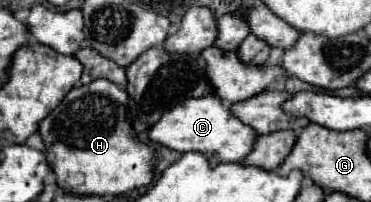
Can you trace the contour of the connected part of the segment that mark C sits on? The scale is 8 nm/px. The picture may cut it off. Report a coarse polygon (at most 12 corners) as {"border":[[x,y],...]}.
{"border":[[212,94],[162,114],[148,138],[216,164],[242,162],[254,130]]}

